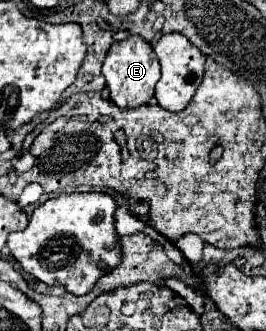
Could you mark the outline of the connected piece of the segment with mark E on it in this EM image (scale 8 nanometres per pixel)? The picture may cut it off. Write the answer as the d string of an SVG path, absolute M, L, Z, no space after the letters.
M130 37L110 47L102 73L106 77L106 87L110 89L110 99L122 109L132 109L146 105L154 97L154 87L160 79L160 63L156 61L150 43L146 43L142 37Z

